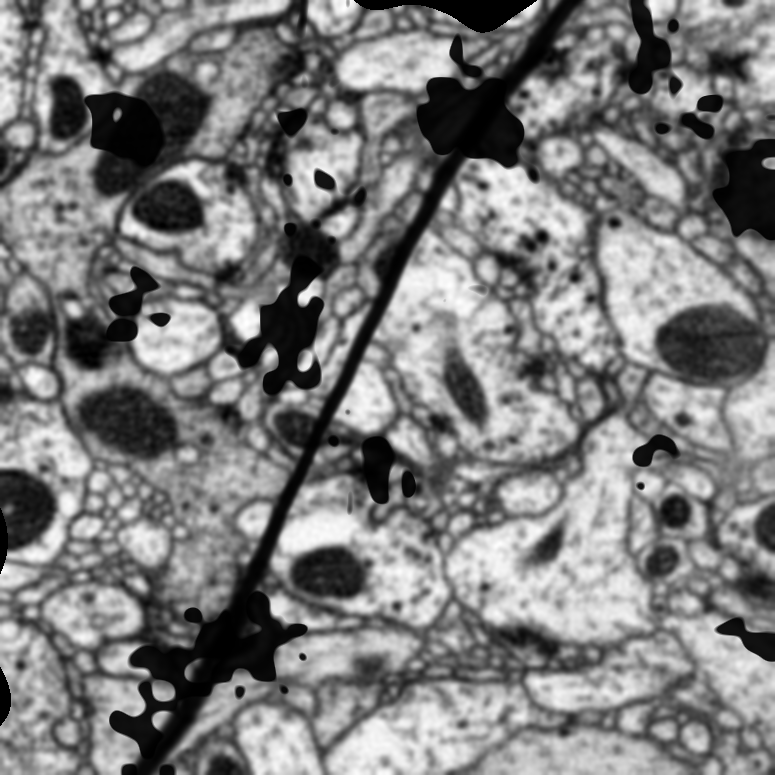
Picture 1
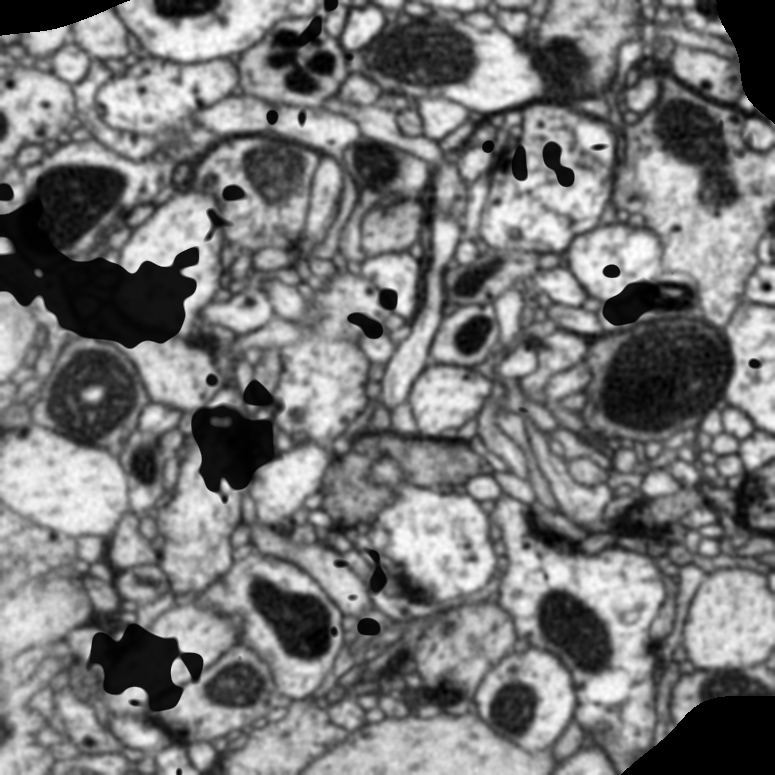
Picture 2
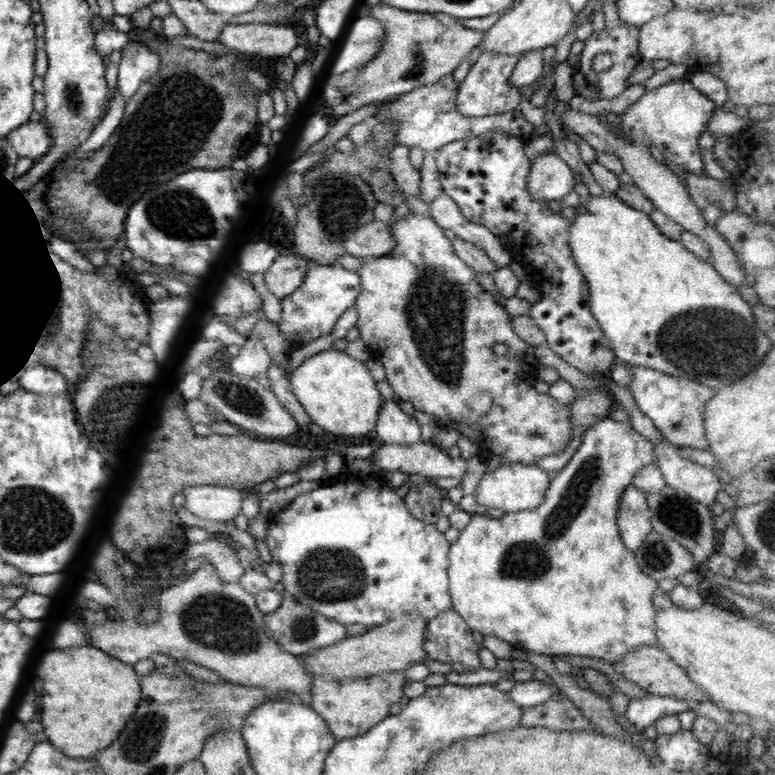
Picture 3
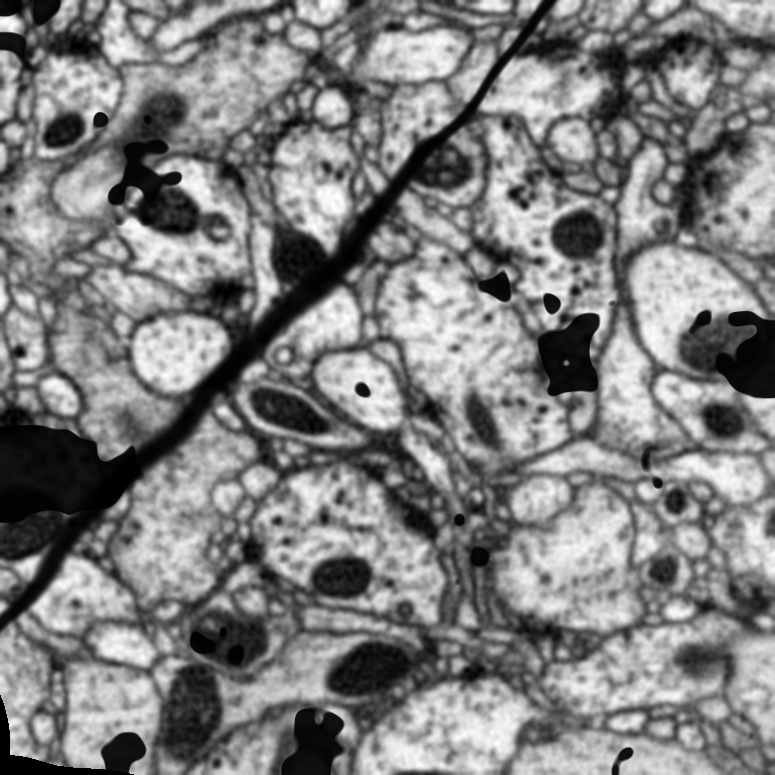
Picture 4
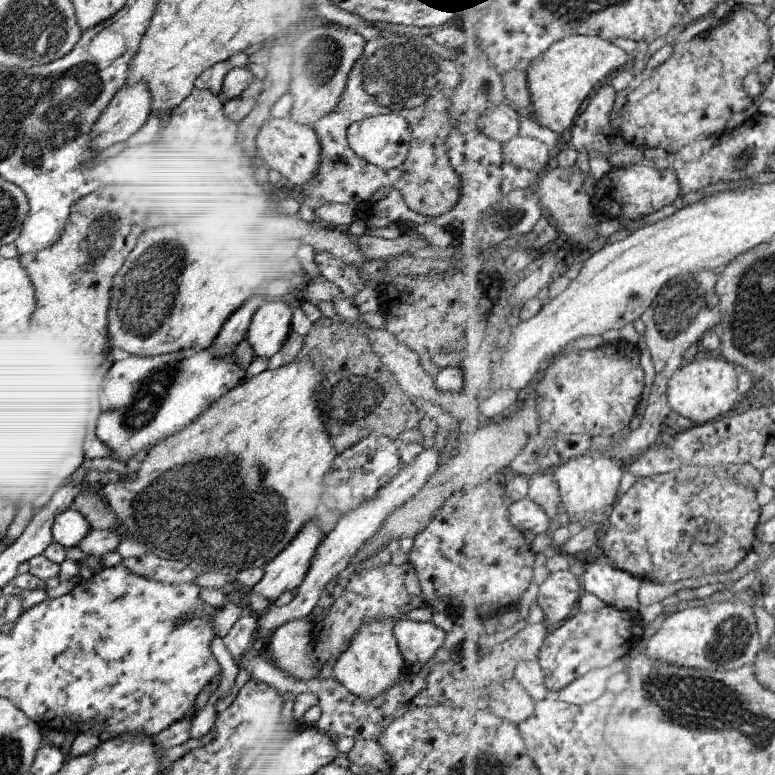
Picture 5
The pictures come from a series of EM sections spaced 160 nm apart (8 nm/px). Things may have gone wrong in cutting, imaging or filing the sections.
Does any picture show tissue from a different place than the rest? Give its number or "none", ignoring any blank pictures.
5

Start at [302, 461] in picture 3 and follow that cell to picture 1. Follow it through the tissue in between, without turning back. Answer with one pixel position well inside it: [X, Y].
[58, 209]

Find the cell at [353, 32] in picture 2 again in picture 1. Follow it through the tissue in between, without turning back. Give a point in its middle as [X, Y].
[334, 10]

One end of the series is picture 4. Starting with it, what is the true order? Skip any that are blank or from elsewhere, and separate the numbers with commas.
4, 1, 3, 2

